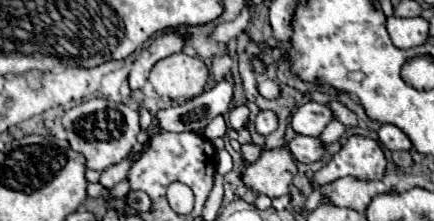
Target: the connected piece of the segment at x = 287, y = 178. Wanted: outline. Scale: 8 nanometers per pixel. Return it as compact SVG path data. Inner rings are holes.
M281 146L273 150L263 150L261 158L245 168L241 180L253 190L267 194L269 198L277 198L289 192L289 184L295 174L295 158L291 156L289 148Z

